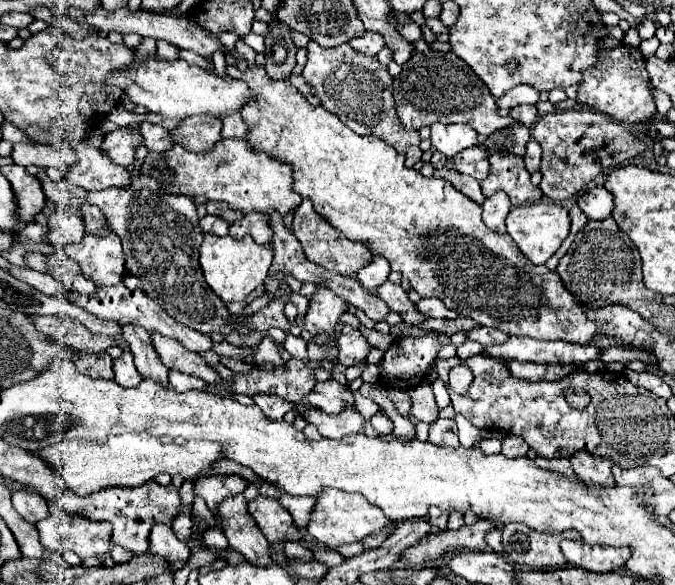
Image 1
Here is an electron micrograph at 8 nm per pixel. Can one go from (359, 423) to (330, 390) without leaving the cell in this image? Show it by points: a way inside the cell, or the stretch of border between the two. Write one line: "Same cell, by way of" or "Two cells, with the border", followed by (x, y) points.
Two cells, with the border (299, 415), (312, 408), (320, 409), (325, 413), (337, 414), (349, 405), (354, 404)

